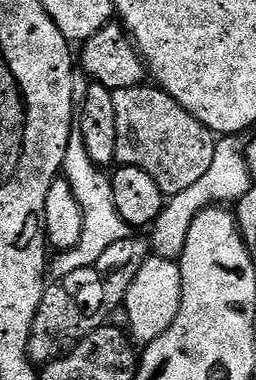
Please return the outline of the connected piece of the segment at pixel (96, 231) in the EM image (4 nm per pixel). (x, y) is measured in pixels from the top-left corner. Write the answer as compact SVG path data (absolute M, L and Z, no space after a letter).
M79 132L73 133L71 140L67 144L67 156L63 167L64 181L68 182L69 186L75 192L75 200L79 200L79 208L83 208L83 236L79 236L79 244L75 244L75 248L70 250L60 251L56 255L57 259L52 259L51 274L57 280L65 280L72 270L85 270L88 266L96 267L103 256L103 252L111 247L117 240L123 240L131 234L130 227L125 225L123 216L119 216L119 208L115 208L115 192L113 191L113 179L102 167L95 164L95 160L87 152L87 144L83 144L83 136Z

